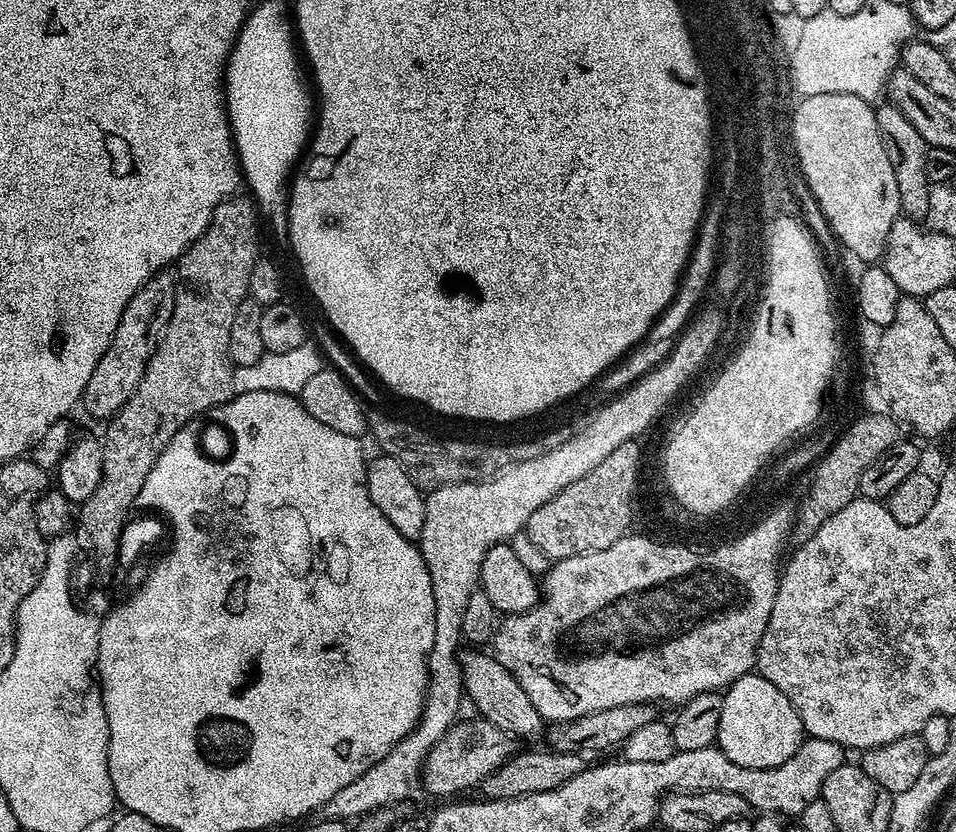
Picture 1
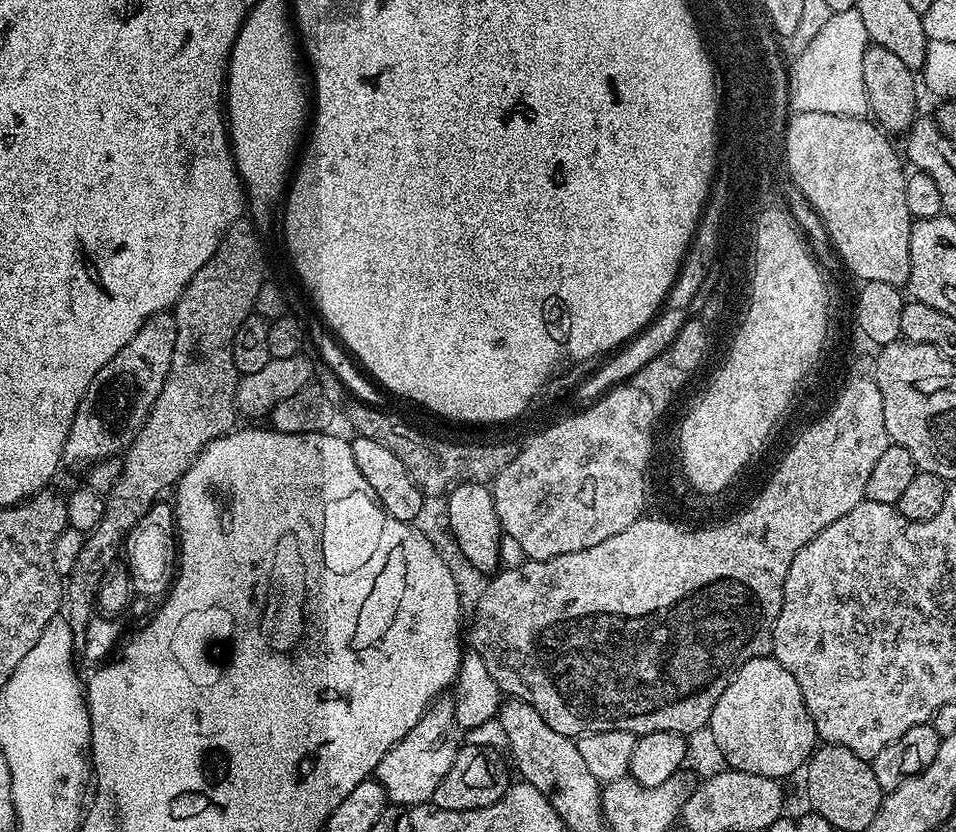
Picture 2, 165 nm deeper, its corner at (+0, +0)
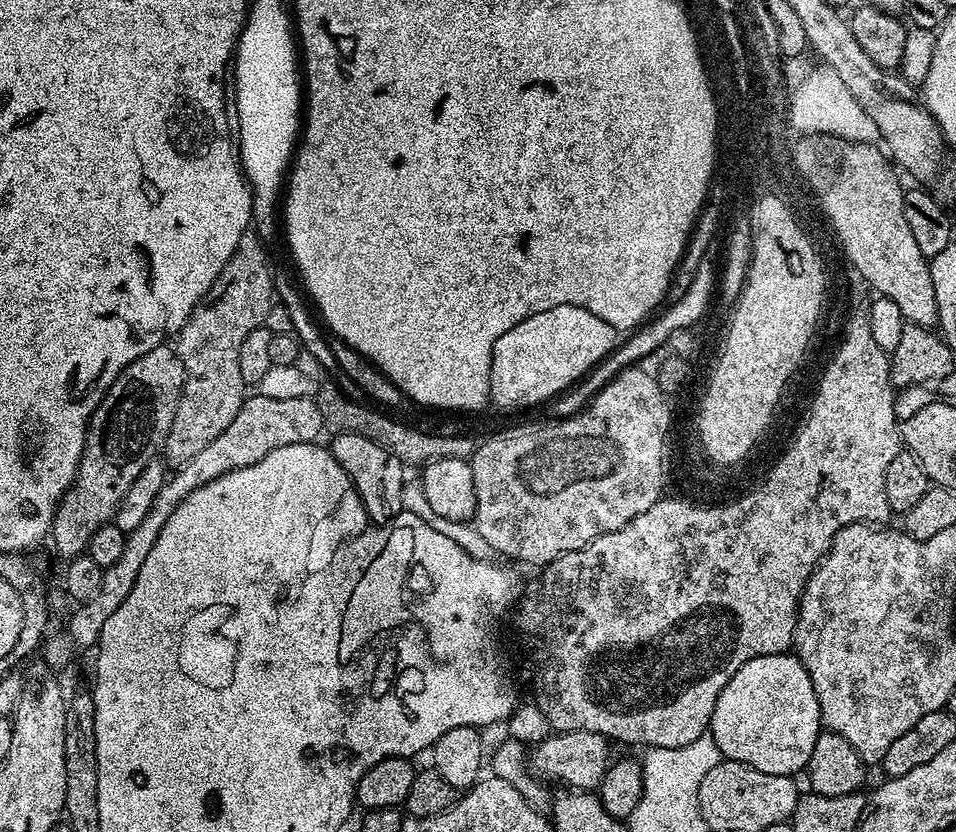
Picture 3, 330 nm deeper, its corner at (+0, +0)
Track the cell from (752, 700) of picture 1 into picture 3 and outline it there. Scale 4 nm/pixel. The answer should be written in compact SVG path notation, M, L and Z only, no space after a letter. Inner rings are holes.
M795 654L759 656L746 662L746 666L742 666L742 670L738 670L734 678L726 682L722 694L718 694L710 725L711 738L723 759L742 762L754 770L762 770L762 774L790 777L807 769L810 754L814 754L814 742L818 742L821 731L818 694L814 694L814 682L810 682L806 666L802 666Z

